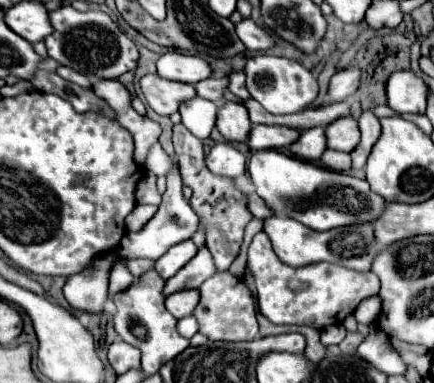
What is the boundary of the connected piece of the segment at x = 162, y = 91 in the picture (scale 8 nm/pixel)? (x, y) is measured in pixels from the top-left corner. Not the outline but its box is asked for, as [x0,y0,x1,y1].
[141,73,195,117]

